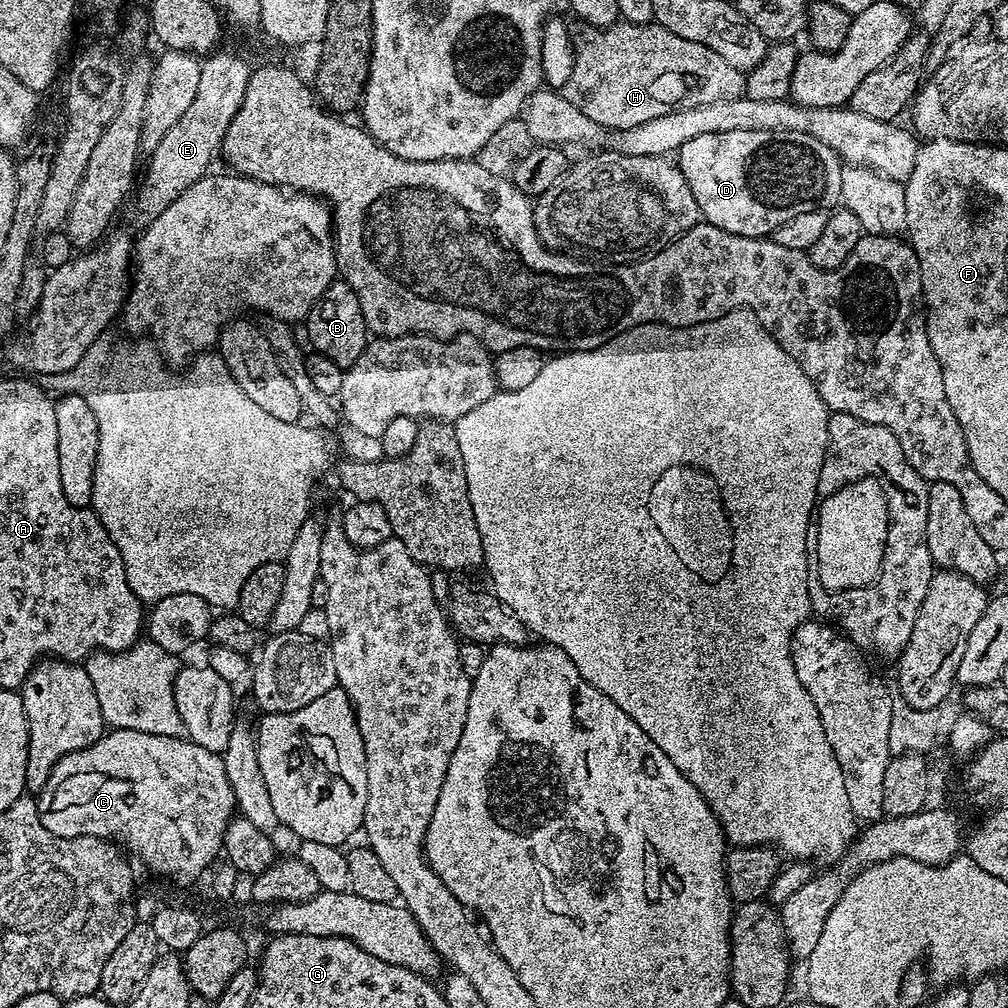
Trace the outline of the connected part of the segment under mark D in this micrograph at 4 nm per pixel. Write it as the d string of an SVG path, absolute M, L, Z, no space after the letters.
M766 130L698 134L680 148L678 167L698 202L701 217L739 236L768 238L778 226L800 215L832 210L841 203L842 161L808 134Z

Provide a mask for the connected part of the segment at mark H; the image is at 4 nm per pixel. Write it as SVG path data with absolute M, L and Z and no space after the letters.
M617 22L610 25L609 28L595 28L584 24L572 36L572 52L572 73L569 74L564 88L562 87L562 95L574 106L578 106L578 110L582 110L582 114L586 114L586 118L590 118L590 122L594 122L601 130L619 130L630 126L642 126L642 122L650 122L650 118L662 118L662 114L675 112L685 102L687 107L693 108L694 106L702 106L706 102L733 100L745 95L745 73L730 66L730 62L726 62L726 58L722 58L722 54L714 54L714 50L710 50L706 46L698 46L698 42L686 42L686 38L678 38L678 34L670 34L670 30L666 30L655 22L650 24Z

